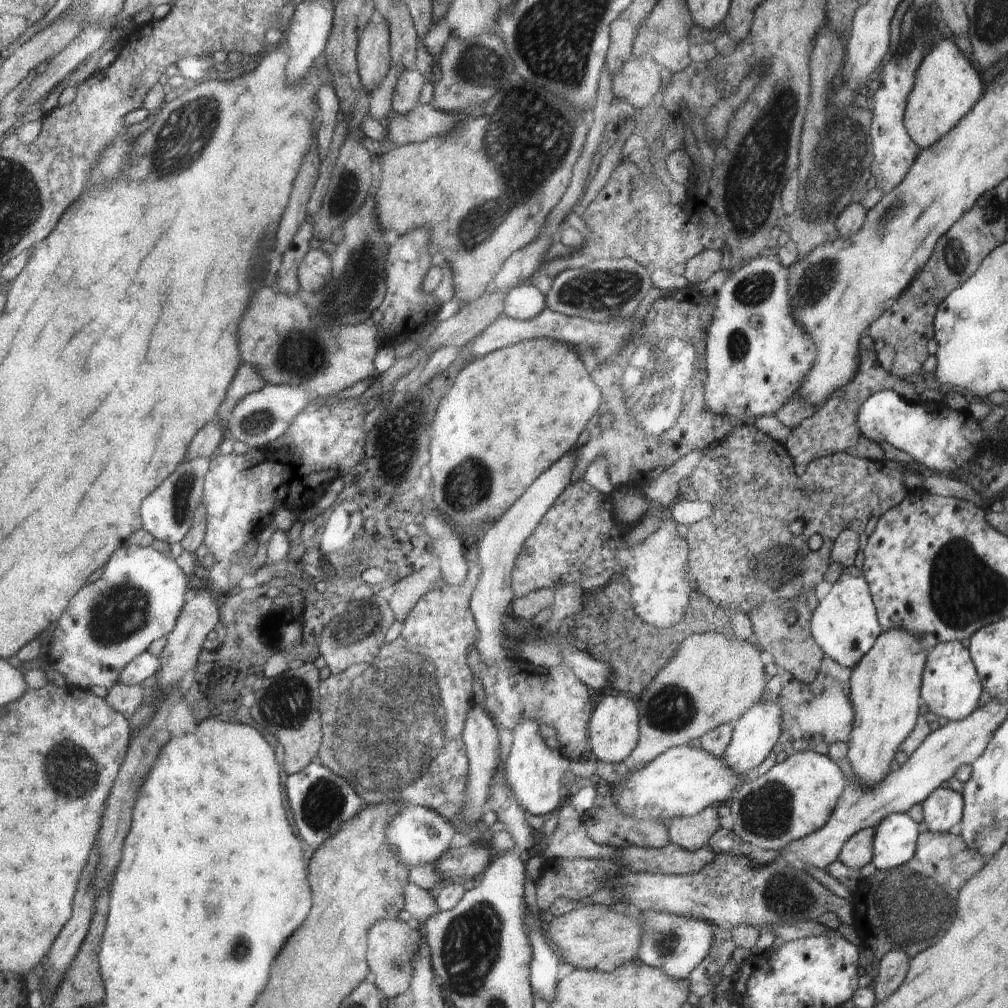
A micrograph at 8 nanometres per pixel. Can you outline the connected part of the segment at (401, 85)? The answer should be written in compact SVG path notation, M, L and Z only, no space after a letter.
M412 68L400 73L391 98L393 113L403 115L413 111L418 104L422 84L424 84L424 80L422 80L422 74L418 70Z

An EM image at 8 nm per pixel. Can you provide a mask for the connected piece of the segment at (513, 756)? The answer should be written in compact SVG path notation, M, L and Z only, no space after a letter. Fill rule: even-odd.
M523 720L512 732L514 740L505 762L505 780L525 813L538 816L544 816L548 812L554 813L554 808L560 802L562 774L568 768L568 760L562 756L560 749L551 750L546 746L534 721Z

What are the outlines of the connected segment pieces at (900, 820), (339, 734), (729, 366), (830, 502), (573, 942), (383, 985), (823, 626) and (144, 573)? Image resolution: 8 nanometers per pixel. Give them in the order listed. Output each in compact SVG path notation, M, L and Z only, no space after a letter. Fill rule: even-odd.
M892 813L876 828L874 858L877 870L887 871L915 856L921 824L908 813Z
M475 555L468 557L469 571L463 584L449 585L444 582L441 590L431 589L428 594L421 596L405 620L394 620L380 650L384 656L378 656L372 663L354 664L342 674L328 676L320 683L320 696L324 696L324 750L318 757L319 762L324 762L332 772L347 781L358 797L368 801L368 805L390 800L432 809L451 821L456 829L460 828L462 834L469 835L475 844L484 841L485 833L481 825L466 827L461 816L470 774L470 758L467 756L462 731L469 710L476 705L472 692L474 678L467 665L467 654L479 637L469 607L481 572L477 560ZM388 700L392 700L390 726Z
M750 259L742 268L735 266L718 292L712 326L706 338L706 374L704 400L708 410L716 415L728 415L736 420L776 414L786 402L794 400L816 364L817 348L804 328L794 320L794 308L788 294L788 268L776 260Z
M740 424L722 443L715 444L708 450L704 458L698 463L698 466L692 471L690 482L697 494L697 500L708 503L712 512L710 516L688 526L685 539L689 546L688 574L686 574L689 585L693 591L701 592L721 607L728 606L733 612L744 613L745 615L750 615L752 611L758 608L758 604L762 604L764 601L789 601L797 596L806 594L811 589L815 590L828 576L828 570L833 562L832 548L836 543L837 537L848 529L861 533L868 532L868 524L872 524L872 520L876 520L876 516L886 515L892 507L898 506L906 498L906 488L902 484L904 478L900 474L900 468L894 466L892 462L872 462L870 459L857 458L847 452L836 453L835 455L826 455L815 459L807 467L805 474L798 476L796 474L795 460L792 460L792 455L791 452L788 452L786 442L781 443L780 440L774 440L771 436L758 430L758 427L754 425L744 424ZM798 520L800 520L800 526L802 526L802 533L796 536L796 534L792 534L792 522L798 524ZM810 536L820 536L822 538L822 546L818 550L812 550L808 545Z
M585 905L579 909L573 909L559 917L553 917L548 925L544 926L546 937L558 952L562 962L572 964L575 968L597 970L611 973L630 962L634 962L639 956L639 945L643 936L643 920L639 910L630 911L625 907L610 910L606 905Z
M400 917L382 920L382 924L376 924L376 928L372 928L372 938L368 938L367 963L372 966L370 970L374 973L376 986L388 998L397 998L410 990L411 978L414 974L415 954L418 950L418 934L406 922L400 922Z
M855 566L843 568L838 580L829 588L811 616L811 632L816 644L832 660L851 669L863 660L863 656L878 641L880 625L865 572Z
M130 544L130 548L120 548L120 552L116 552L108 568L104 570L104 576L96 584L84 588L84 592L80 592L80 596L76 596L76 600L72 602L72 608L68 608L68 616L60 620L60 630L56 630L53 636L50 663L64 674L72 686L87 690L92 686L114 688L120 675L132 661L150 650L150 646L158 638L168 637L175 631L186 605L186 592L190 588L188 582L190 584L192 581L189 578L176 558L163 554L156 548L134 544Z

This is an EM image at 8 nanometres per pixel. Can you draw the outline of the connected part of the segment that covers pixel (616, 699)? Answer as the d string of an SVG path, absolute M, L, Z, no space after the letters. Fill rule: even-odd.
M614 693L606 695L592 712L590 726L588 727L589 743L592 748L594 760L605 763L624 763L624 760L635 750L638 740L638 711L634 702L624 696L615 696Z

